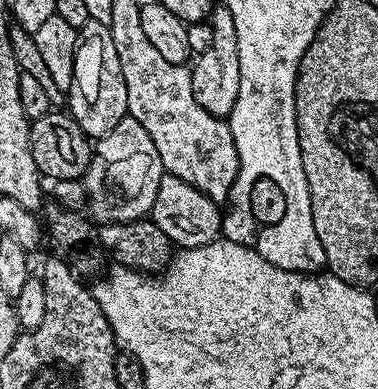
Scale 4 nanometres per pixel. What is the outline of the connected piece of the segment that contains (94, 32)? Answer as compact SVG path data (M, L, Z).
M88 20L78 31L74 55L74 79L66 90L66 105L89 139L104 137L123 117L128 116L126 79L122 79L122 66L118 64L118 51L107 24Z

